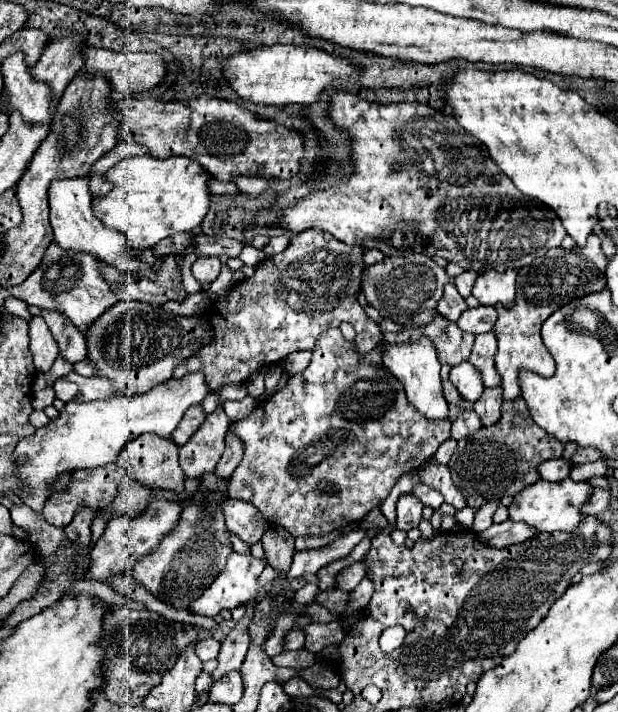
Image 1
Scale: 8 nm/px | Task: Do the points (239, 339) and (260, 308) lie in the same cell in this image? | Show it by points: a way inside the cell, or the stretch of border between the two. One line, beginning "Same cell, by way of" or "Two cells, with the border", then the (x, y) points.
Same cell, by way of (253, 326)

